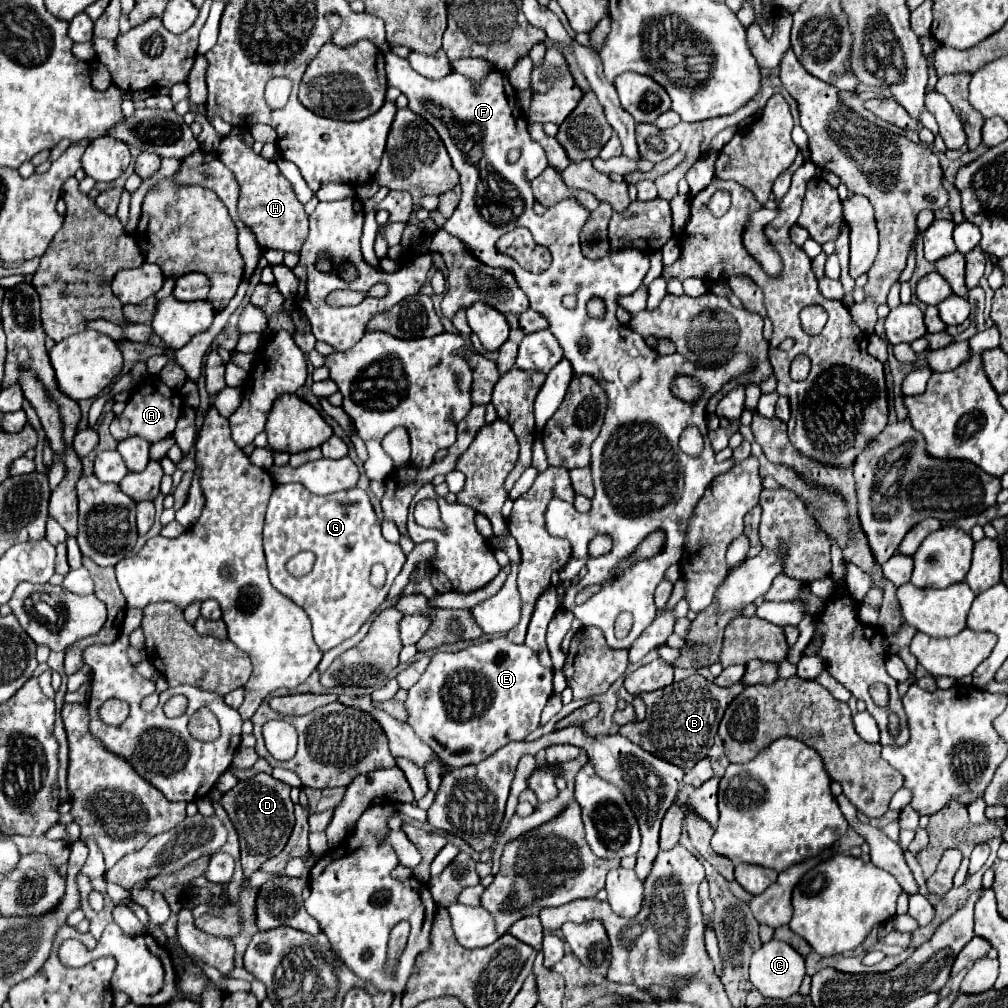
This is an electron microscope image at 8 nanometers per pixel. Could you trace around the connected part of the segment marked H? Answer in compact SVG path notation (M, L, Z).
M230 132L230 136L222 140L218 158L234 172L240 184L238 216L256 234L260 248L298 254L308 236L308 216L304 212L304 204L296 198L292 184L280 174L276 162L254 154L252 148L240 140L240 132Z

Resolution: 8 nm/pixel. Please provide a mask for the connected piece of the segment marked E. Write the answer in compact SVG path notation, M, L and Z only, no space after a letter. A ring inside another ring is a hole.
M504 636L470 644L460 652L438 652L432 656L424 676L408 690L408 724L416 736L428 744L448 766L468 766L482 762L512 740L524 740L540 726L540 714L554 692L554 670L544 668L526 644L514 644Z

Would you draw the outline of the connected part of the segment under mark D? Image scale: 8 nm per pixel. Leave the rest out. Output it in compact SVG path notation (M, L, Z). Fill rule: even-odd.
M256 774L238 782L222 796L222 806L232 818L240 838L240 862L246 876L252 876L266 860L278 856L294 830L294 802L290 800L290 786L272 778L270 774Z

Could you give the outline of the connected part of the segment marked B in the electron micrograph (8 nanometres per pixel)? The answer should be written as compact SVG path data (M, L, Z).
M684 680L674 682L668 688L660 688L660 692L648 692L646 718L638 724L624 724L620 728L620 734L630 738L644 750L660 756L662 760L668 760L684 770L690 770L698 760L708 756L724 710L742 690L744 690L742 684L720 688L716 684L684 684Z

